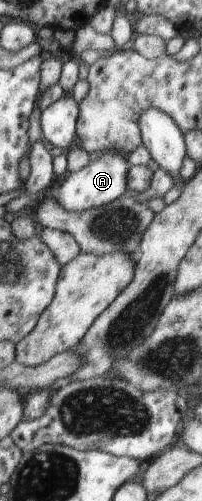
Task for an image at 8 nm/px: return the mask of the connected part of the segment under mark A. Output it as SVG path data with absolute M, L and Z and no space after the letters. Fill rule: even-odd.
M103 151L99 158L69 174L54 191L54 198L69 212L85 212L92 207L105 206L125 193L130 168L128 158L123 152Z

